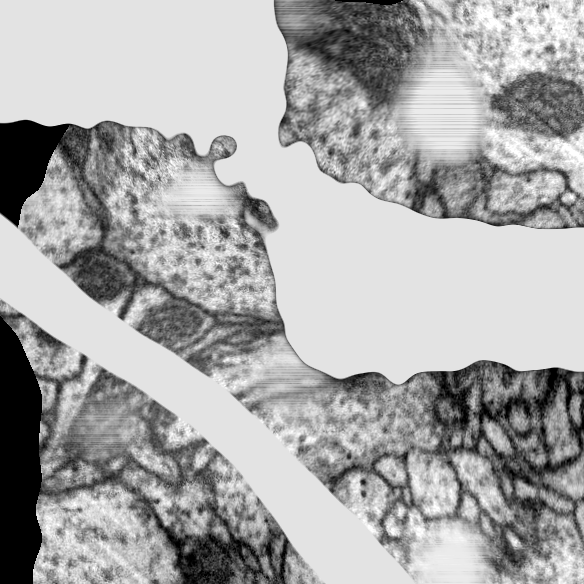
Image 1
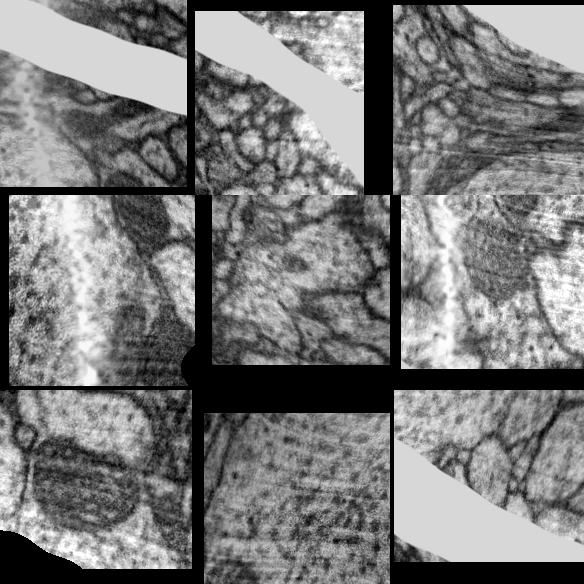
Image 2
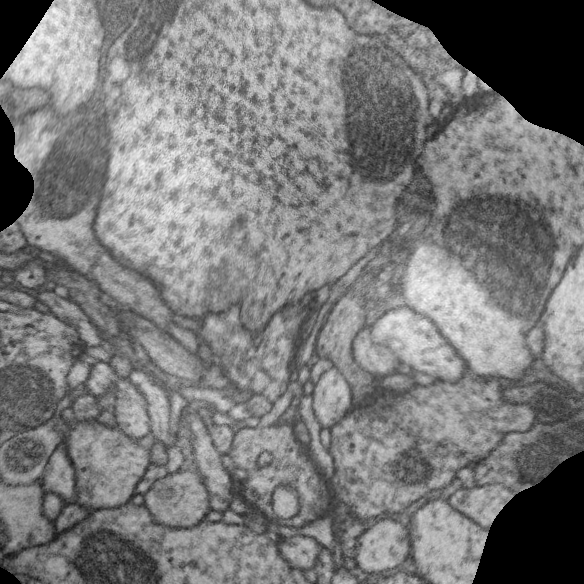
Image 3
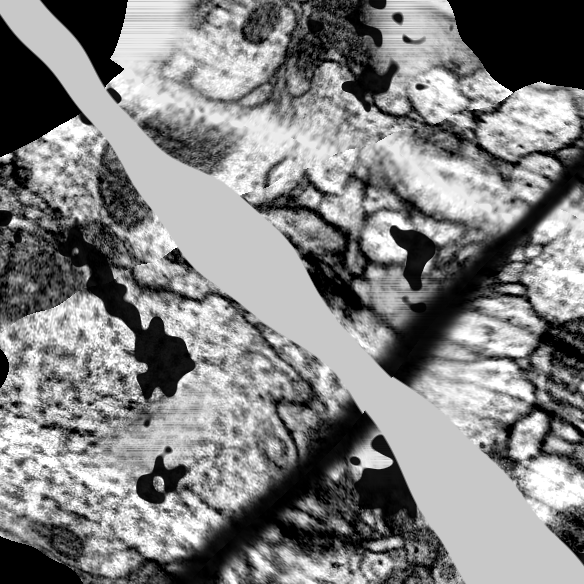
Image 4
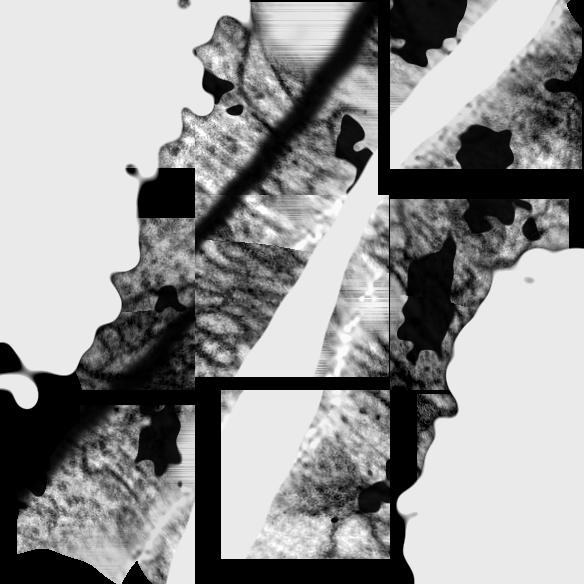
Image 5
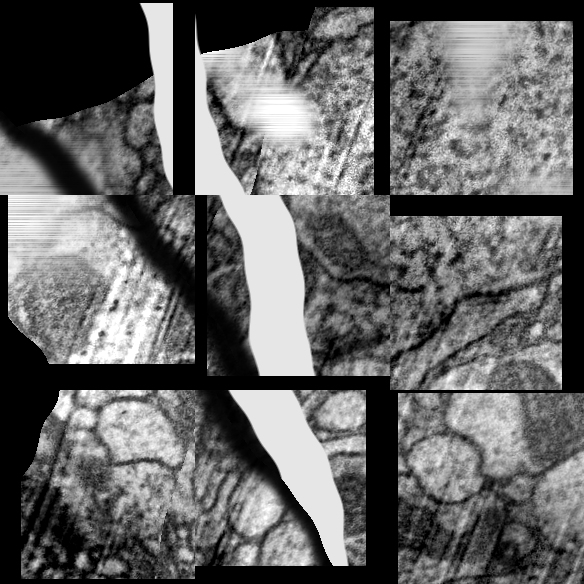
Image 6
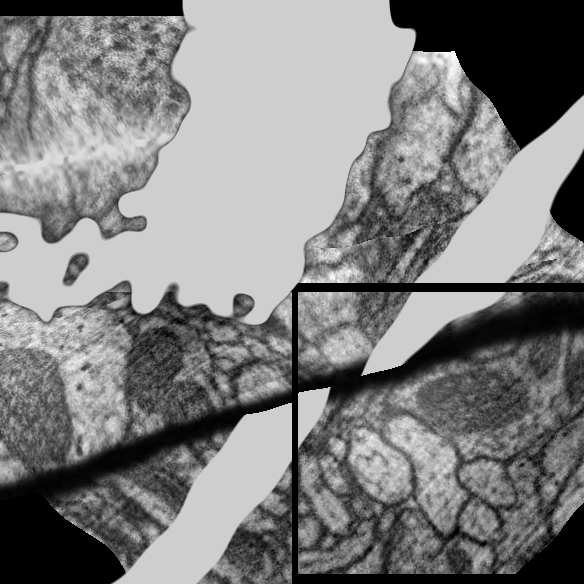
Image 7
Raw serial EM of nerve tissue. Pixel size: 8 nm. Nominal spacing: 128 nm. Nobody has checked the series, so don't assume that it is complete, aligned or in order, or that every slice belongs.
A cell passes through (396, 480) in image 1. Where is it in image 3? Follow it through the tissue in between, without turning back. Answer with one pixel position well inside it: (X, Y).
(155, 396)

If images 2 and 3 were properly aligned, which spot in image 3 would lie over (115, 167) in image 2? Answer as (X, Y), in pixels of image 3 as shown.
(62, 225)

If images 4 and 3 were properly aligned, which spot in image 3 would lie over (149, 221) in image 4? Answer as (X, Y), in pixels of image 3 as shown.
(440, 257)

